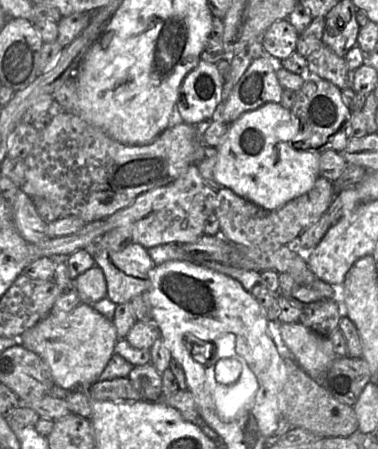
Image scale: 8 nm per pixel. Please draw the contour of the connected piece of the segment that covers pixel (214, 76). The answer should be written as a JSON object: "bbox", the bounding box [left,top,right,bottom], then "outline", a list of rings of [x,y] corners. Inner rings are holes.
{"bbox":[175,59,223,125],"outline":[[[201,59],[186,75],[179,88],[175,118],[190,125],[210,121],[223,102],[222,87],[216,63]]]}

